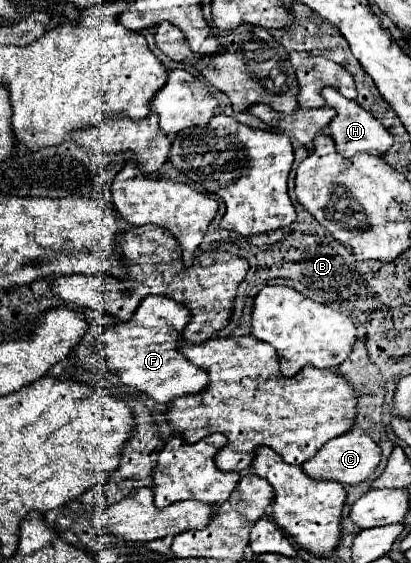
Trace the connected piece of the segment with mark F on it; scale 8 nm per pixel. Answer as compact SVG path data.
M148 296L142 300L132 320L102 330L98 348L106 354L108 368L118 374L122 384L138 388L156 402L170 404L174 398L202 392L210 382L208 372L188 362L178 350L178 340L182 340L180 330L184 330L188 318L192 318L192 314L176 300L168 296Z

